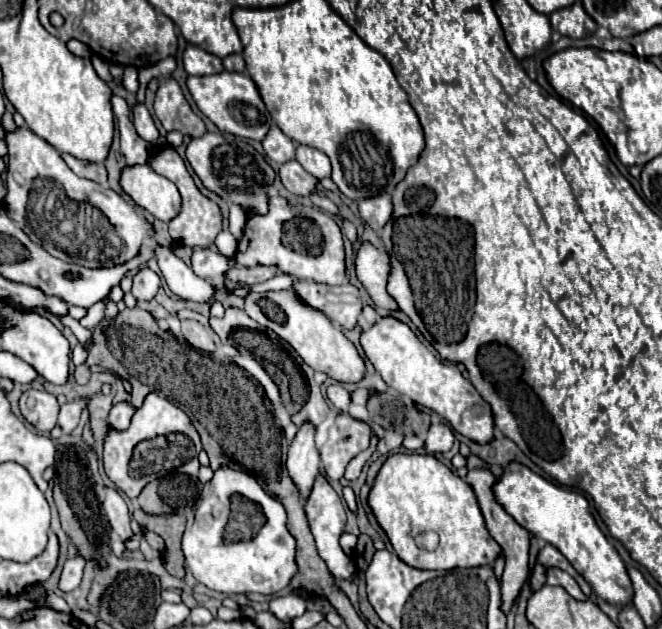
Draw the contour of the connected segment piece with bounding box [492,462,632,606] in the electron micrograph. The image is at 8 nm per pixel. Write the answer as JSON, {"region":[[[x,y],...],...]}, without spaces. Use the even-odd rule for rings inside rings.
{"region":[[[518,462],[504,466],[502,476],[498,476],[492,486],[492,492],[498,504],[522,528],[526,528],[536,538],[556,546],[600,598],[614,606],[628,604],[632,600],[632,584],[626,572],[626,564],[622,562],[616,548],[606,540],[602,530],[596,526],[590,514],[590,504],[582,494],[552,484]]]}

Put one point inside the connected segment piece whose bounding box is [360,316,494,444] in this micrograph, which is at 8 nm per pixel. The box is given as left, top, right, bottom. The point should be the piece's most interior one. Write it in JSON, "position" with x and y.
{"position":[406,365]}

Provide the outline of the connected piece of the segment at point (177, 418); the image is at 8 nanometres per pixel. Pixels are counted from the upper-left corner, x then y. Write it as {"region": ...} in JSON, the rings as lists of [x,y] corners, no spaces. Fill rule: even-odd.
{"region":[[[150,394],[144,400],[144,406],[136,410],[130,426],[122,432],[108,428],[104,436],[104,470],[106,476],[130,498],[136,500],[146,484],[152,480],[164,478],[166,474],[172,474],[174,470],[180,474],[192,474],[198,472],[198,452],[200,452],[200,436],[196,428],[192,426],[190,418],[170,400]],[[154,438],[166,440],[164,444],[150,444]]]}

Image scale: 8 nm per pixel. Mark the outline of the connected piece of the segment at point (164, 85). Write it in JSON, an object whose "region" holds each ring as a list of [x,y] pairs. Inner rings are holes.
{"region":[[[172,78],[160,82],[154,98],[154,112],[168,132],[178,130],[190,138],[200,138],[206,134],[202,118],[192,112],[180,86]]]}

